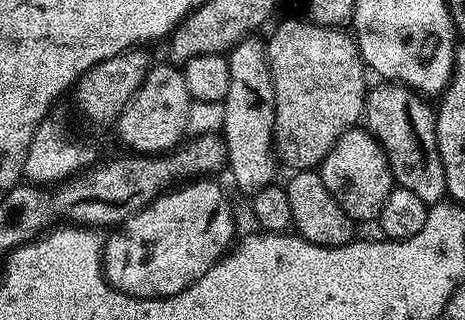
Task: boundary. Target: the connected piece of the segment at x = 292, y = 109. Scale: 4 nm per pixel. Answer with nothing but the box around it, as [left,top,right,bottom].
[266,18,370,170]

